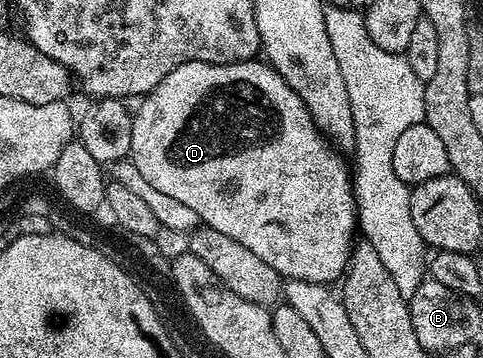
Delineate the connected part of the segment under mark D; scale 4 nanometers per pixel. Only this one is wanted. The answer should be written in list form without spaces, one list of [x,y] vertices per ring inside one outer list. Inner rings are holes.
[[[261,59],[236,61],[222,65],[188,61],[175,67],[175,71],[171,71],[167,75],[167,79],[163,79],[163,83],[159,83],[159,87],[146,93],[138,105],[141,106],[133,113],[129,157],[135,163],[135,167],[139,167],[139,175],[143,175],[143,179],[147,179],[147,183],[152,183],[159,191],[171,195],[171,199],[179,199],[179,203],[191,207],[191,211],[195,211],[197,220],[202,226],[215,231],[223,231],[223,235],[235,239],[235,243],[243,243],[243,247],[247,247],[247,251],[259,255],[259,259],[263,259],[263,263],[275,267],[275,271],[282,279],[329,285],[333,283],[333,280],[336,282],[349,268],[349,254],[353,252],[355,234],[359,229],[357,200],[353,197],[350,162],[338,150],[330,146],[321,130],[311,119],[303,99],[299,99],[299,95],[295,91],[291,91],[291,87],[273,70],[272,65]]]

